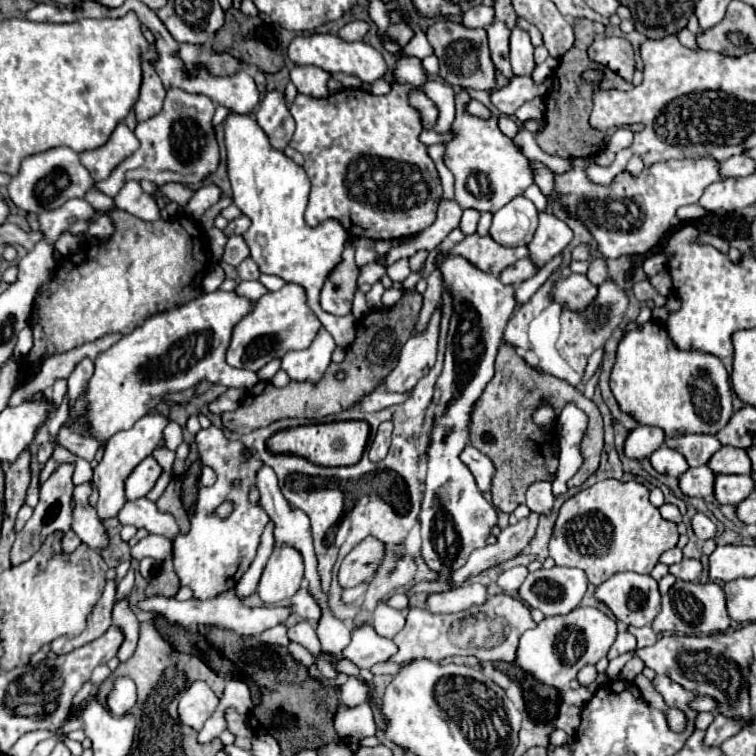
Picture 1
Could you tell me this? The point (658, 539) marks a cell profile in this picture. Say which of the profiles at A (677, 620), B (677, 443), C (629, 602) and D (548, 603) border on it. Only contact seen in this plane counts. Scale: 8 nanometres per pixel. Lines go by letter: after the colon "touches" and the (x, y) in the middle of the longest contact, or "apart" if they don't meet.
A: apart
B: apart
C: touches (623, 572)
D: touches (578, 568)

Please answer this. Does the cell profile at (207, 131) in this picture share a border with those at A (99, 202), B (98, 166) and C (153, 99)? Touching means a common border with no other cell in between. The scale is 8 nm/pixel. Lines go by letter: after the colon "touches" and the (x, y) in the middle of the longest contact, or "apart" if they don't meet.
A: touches (102, 191)
B: touches (125, 158)
C: touches (157, 112)

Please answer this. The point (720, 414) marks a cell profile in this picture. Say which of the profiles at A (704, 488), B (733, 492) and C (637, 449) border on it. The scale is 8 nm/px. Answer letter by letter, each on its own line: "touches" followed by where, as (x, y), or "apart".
A: apart
B: apart
C: touches (655, 426)

